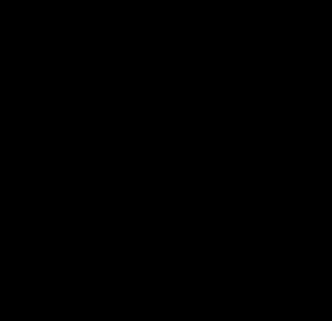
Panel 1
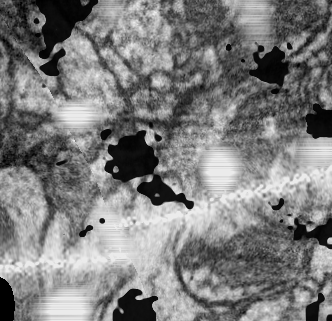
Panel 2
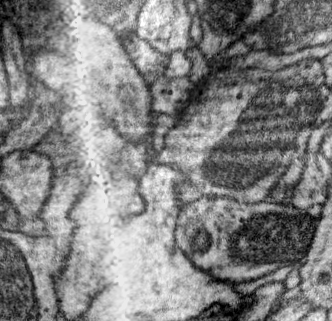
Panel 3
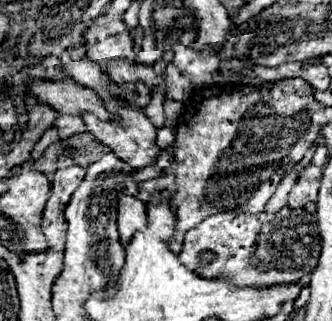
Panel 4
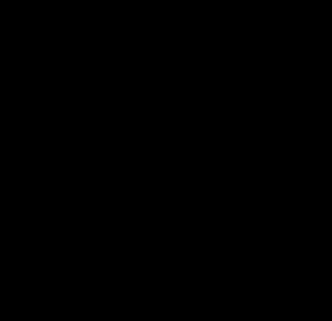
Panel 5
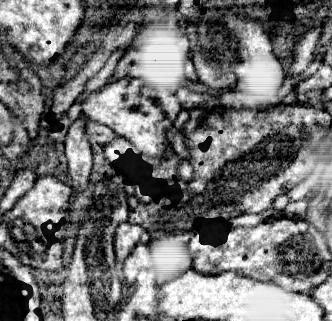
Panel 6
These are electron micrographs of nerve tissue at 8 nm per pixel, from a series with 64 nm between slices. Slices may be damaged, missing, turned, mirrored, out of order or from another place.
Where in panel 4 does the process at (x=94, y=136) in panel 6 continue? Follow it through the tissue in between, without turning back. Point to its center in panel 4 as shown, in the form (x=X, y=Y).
(x=66, y=125)

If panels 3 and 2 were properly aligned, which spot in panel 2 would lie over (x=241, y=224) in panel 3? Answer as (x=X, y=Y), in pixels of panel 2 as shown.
(x=239, y=234)

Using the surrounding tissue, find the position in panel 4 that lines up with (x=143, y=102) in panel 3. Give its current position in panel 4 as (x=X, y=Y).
(x=140, y=124)

